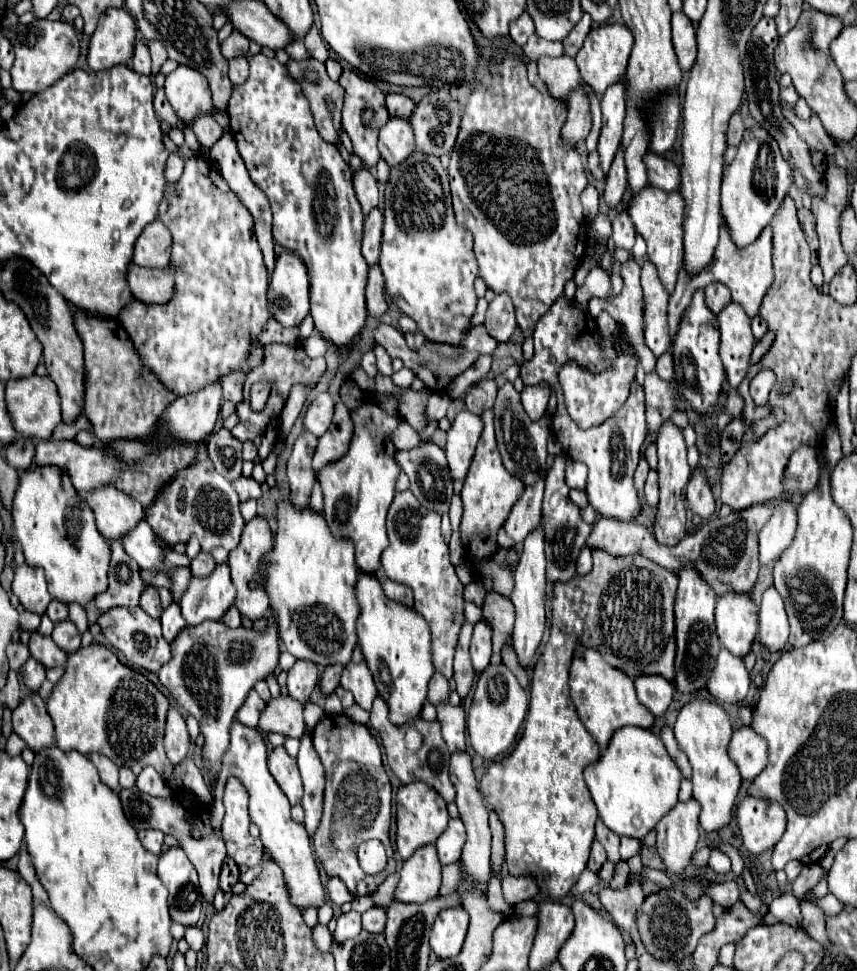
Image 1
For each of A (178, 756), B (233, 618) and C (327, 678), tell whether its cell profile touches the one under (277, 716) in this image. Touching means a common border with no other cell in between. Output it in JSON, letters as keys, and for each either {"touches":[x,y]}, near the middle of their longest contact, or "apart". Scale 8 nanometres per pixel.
{"A":"apart","B":"apart","C":"apart"}

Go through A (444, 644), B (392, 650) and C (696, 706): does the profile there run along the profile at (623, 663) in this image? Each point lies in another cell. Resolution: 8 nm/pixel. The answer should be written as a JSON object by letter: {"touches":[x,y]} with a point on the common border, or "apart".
{"A":"apart","B":"apart","C":"apart"}

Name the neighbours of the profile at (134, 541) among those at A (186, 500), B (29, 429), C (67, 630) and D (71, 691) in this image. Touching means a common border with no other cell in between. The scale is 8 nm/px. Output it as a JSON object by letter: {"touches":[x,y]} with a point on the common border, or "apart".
{"A":{"touches":[150,526]},"B":"apart","C":"apart","D":"apart"}

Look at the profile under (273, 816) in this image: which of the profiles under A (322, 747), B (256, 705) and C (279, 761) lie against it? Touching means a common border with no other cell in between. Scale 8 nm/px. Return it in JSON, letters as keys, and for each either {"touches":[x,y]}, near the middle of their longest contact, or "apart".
{"A":{"touches":[315,856]},"B":{"touches":[244,724]},"C":{"touches":[276,781]}}

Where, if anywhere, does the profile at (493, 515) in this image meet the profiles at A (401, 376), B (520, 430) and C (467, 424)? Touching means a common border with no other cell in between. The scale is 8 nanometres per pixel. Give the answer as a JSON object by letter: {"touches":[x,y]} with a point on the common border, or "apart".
{"A":"apart","B":{"touches":[500,454]},"C":{"touches":[475,449]}}

